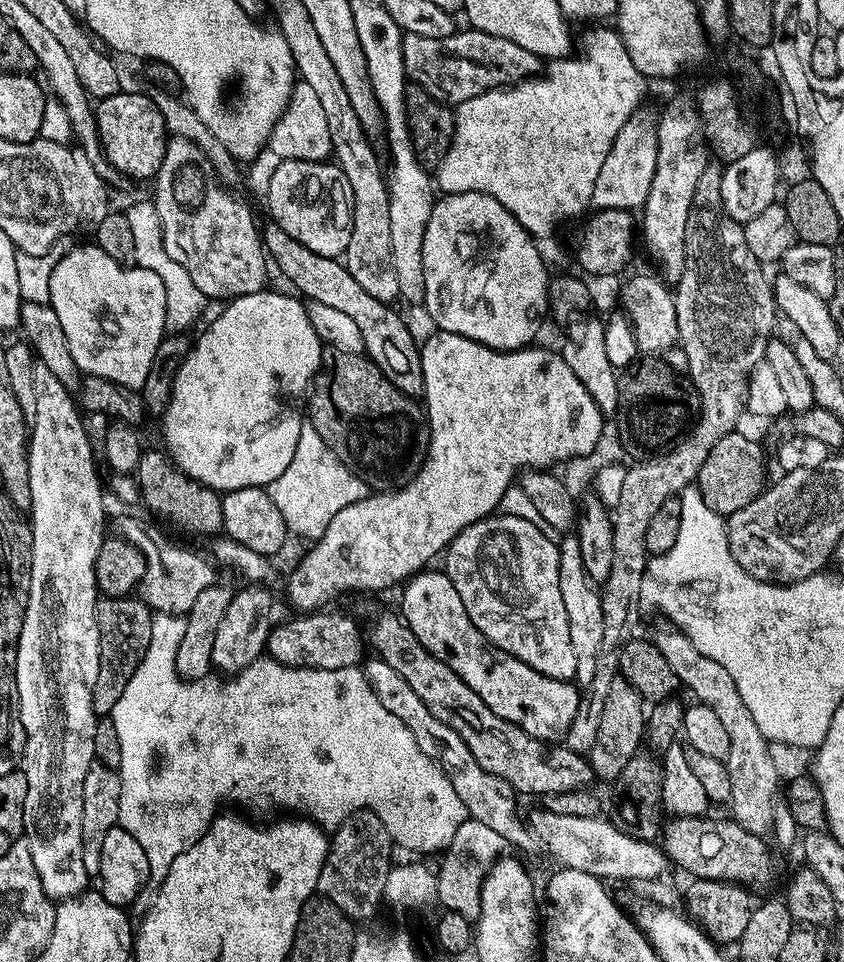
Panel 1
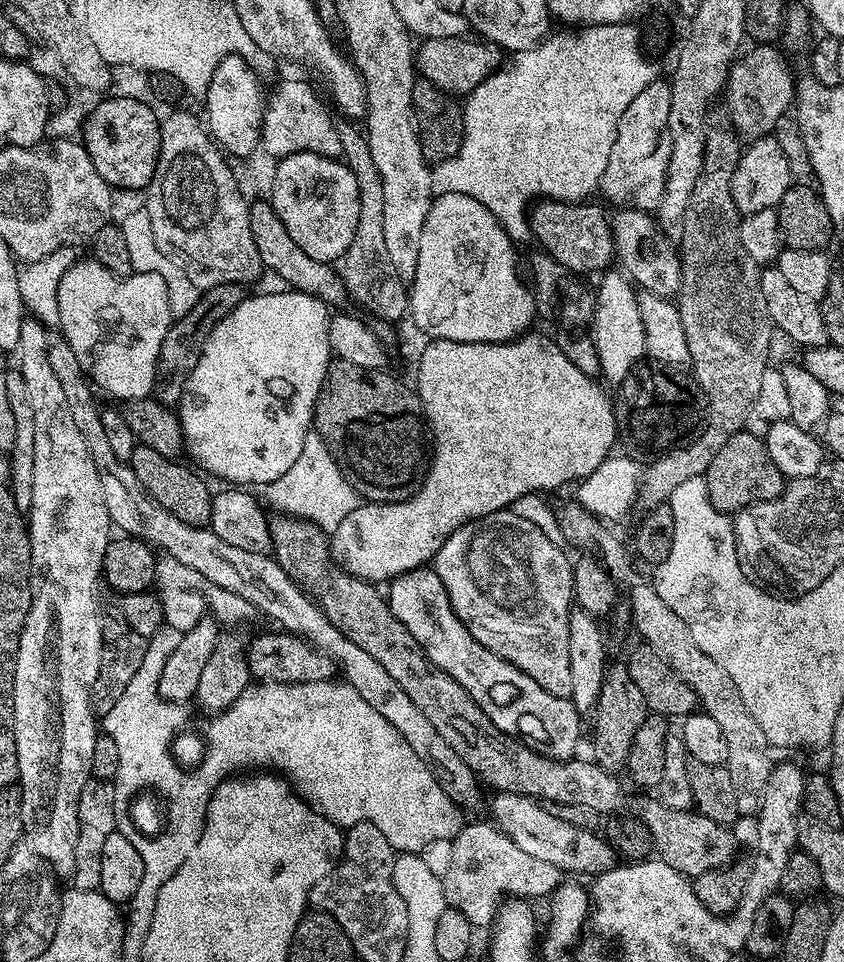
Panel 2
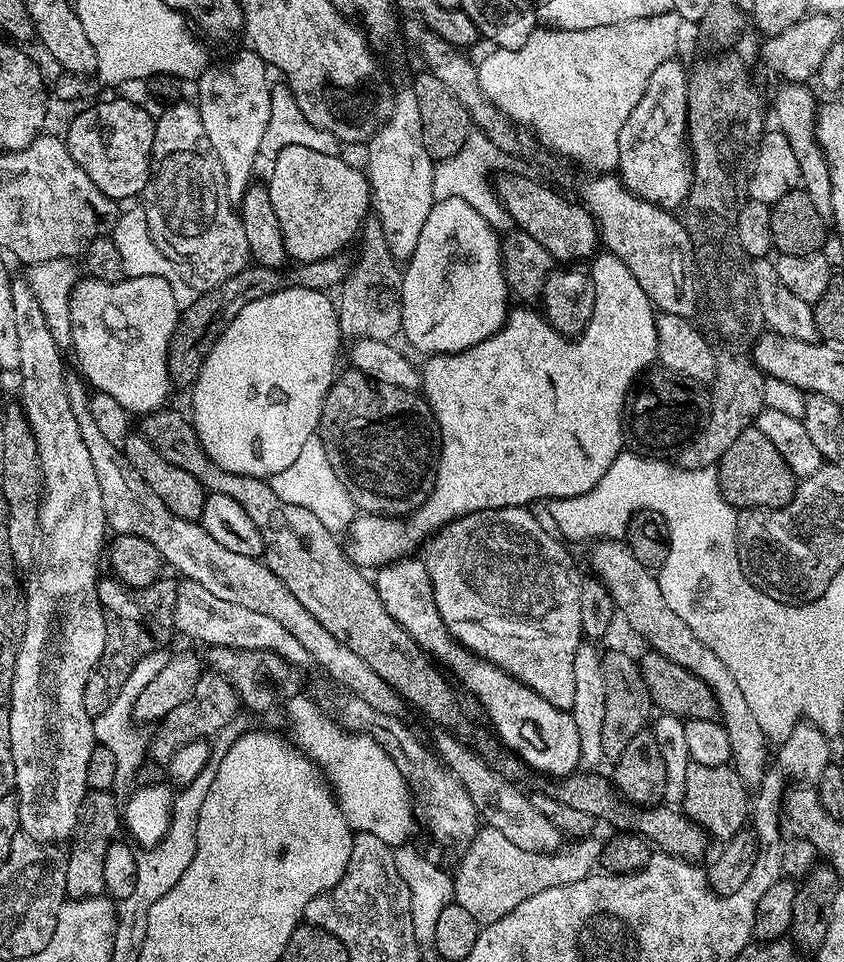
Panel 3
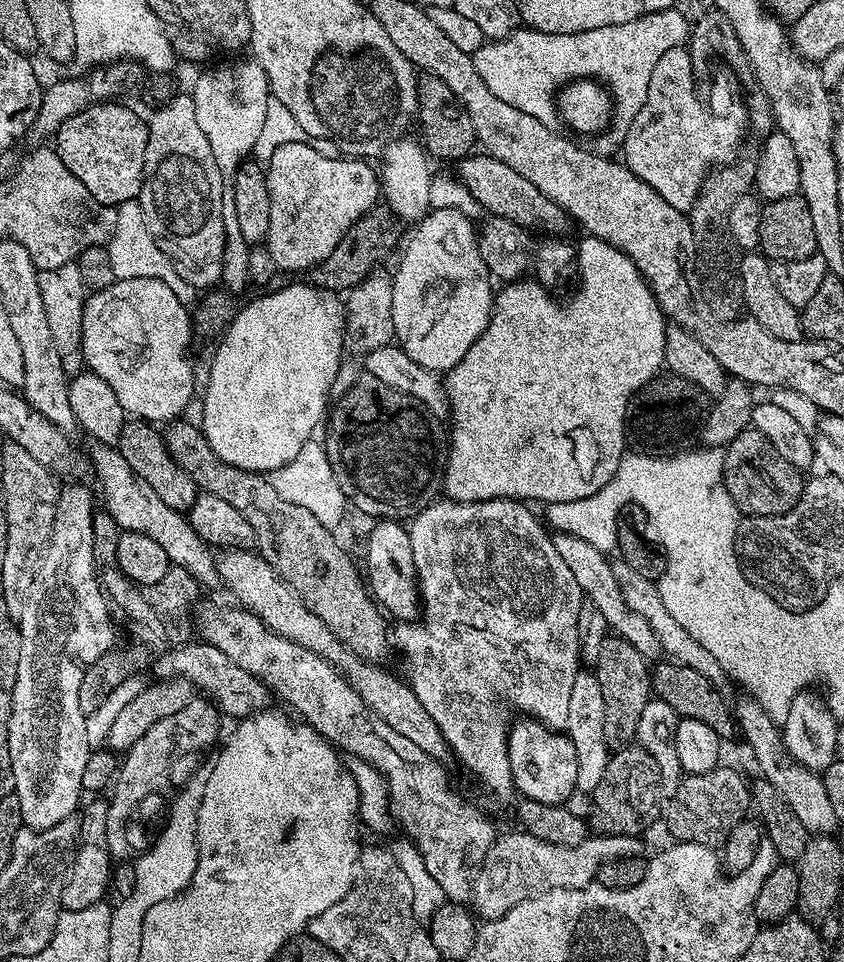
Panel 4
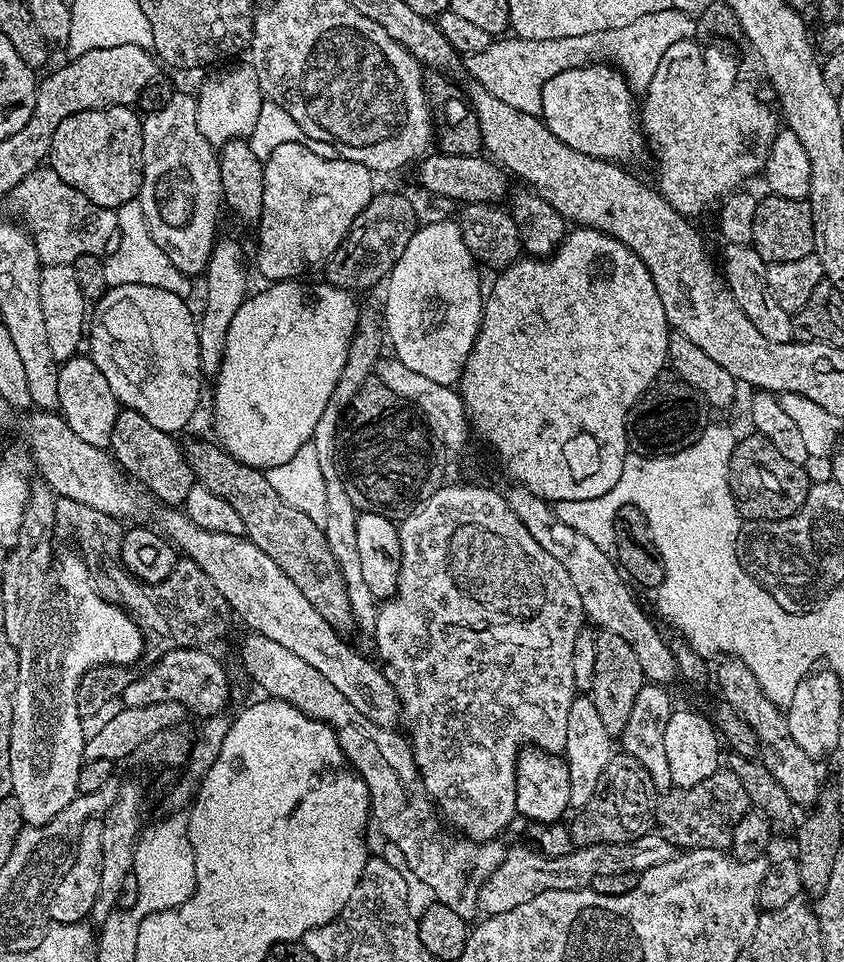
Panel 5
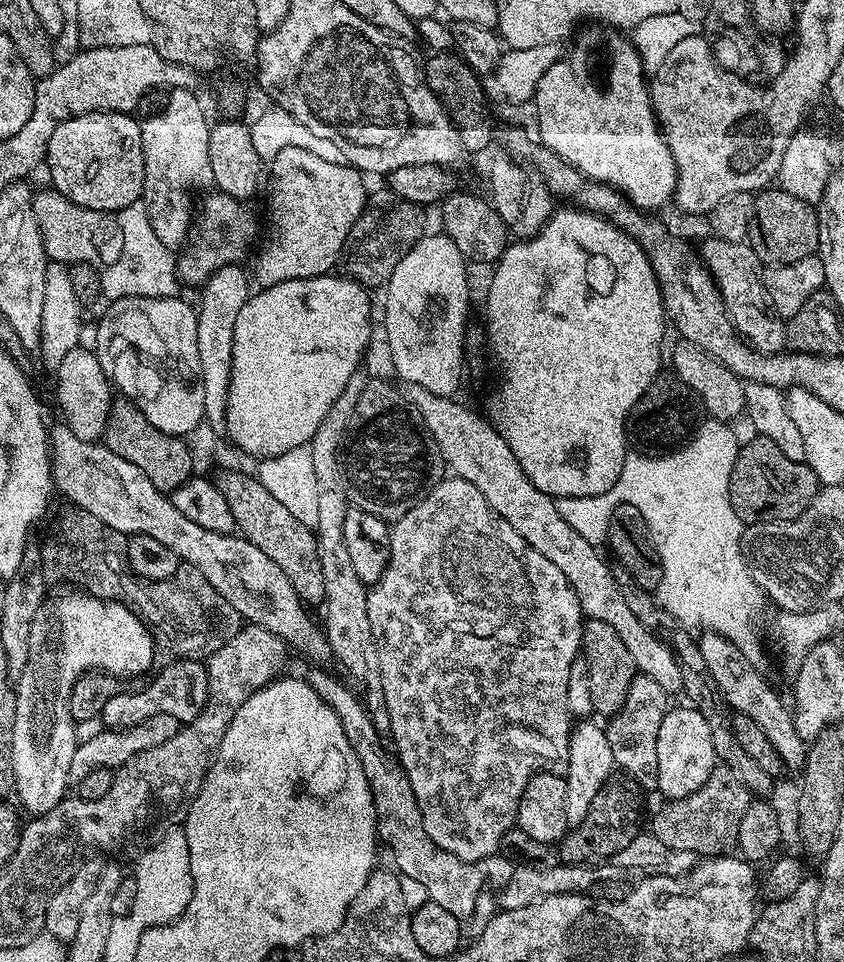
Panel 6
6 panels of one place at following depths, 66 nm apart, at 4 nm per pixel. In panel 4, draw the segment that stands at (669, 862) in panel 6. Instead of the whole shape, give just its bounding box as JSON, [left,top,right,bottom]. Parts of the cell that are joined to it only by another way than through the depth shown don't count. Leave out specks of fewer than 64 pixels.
[470,831,644,921]

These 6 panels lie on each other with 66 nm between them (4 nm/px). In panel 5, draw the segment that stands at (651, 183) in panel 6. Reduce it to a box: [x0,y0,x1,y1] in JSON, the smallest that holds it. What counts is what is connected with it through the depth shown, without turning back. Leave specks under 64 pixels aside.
[540,62,646,162]

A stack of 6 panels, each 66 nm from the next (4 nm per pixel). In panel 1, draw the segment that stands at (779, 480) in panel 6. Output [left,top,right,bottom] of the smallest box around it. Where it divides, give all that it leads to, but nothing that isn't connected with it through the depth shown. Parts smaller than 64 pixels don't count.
[694,430,766,518]

